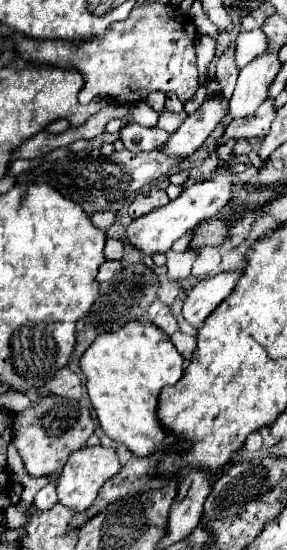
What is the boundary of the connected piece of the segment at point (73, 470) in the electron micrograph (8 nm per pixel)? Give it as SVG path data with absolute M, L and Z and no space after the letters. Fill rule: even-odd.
M84 446L76 452L72 452L72 456L68 458L64 470L62 470L62 478L58 482L58 502L70 508L76 508L78 512L88 510L96 498L100 488L120 472L120 462L116 456L114 448L104 448L104 446Z

